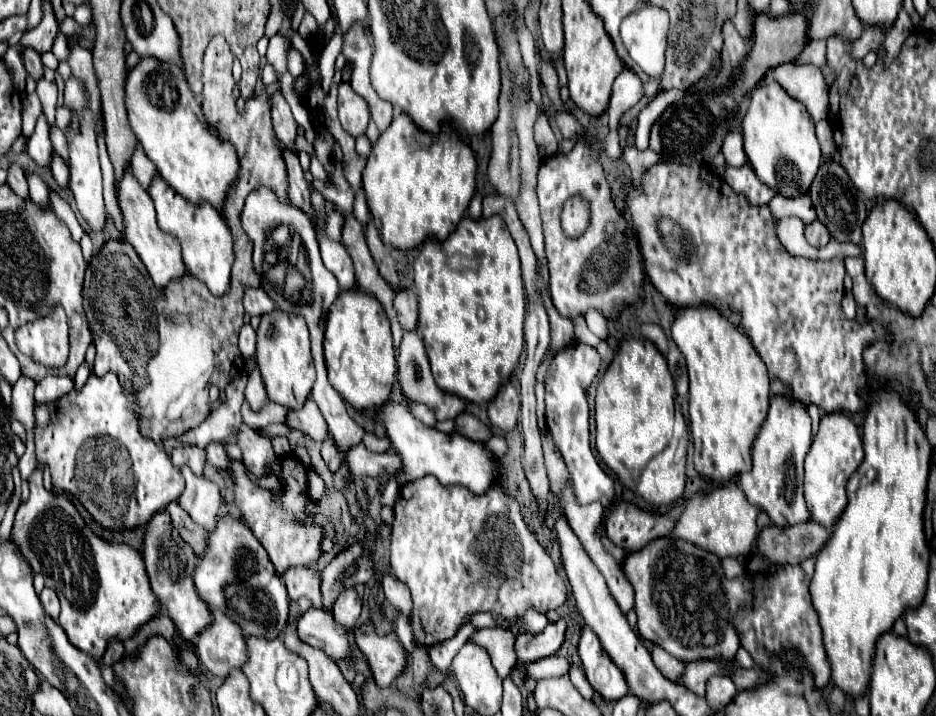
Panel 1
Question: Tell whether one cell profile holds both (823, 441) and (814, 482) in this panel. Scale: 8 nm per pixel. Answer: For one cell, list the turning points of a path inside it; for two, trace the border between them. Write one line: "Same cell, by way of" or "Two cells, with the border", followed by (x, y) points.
Same cell, by way of (820, 462)

